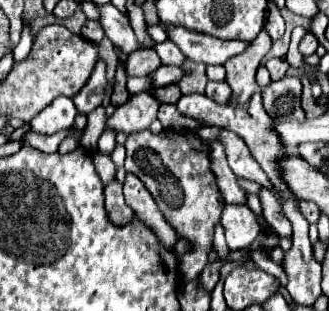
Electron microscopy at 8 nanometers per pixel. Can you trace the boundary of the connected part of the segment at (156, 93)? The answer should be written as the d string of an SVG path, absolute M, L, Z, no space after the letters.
M171 85L171 87L151 89L151 95L153 95L159 103L177 103L179 97L181 97L181 91L179 91L177 85Z

